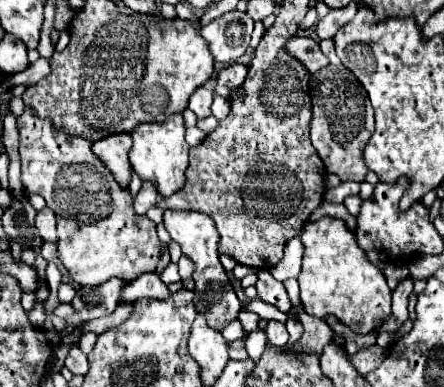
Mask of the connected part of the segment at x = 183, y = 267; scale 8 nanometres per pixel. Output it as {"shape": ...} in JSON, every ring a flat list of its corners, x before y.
{"shape":[[182,255,182,257,180,257,178,267,180,267,180,277,182,277,184,281,186,281,186,279,190,279,190,277,192,277,192,273,194,273,194,269,196,269,194,261,192,261,190,257,186,257,186,255]]}

